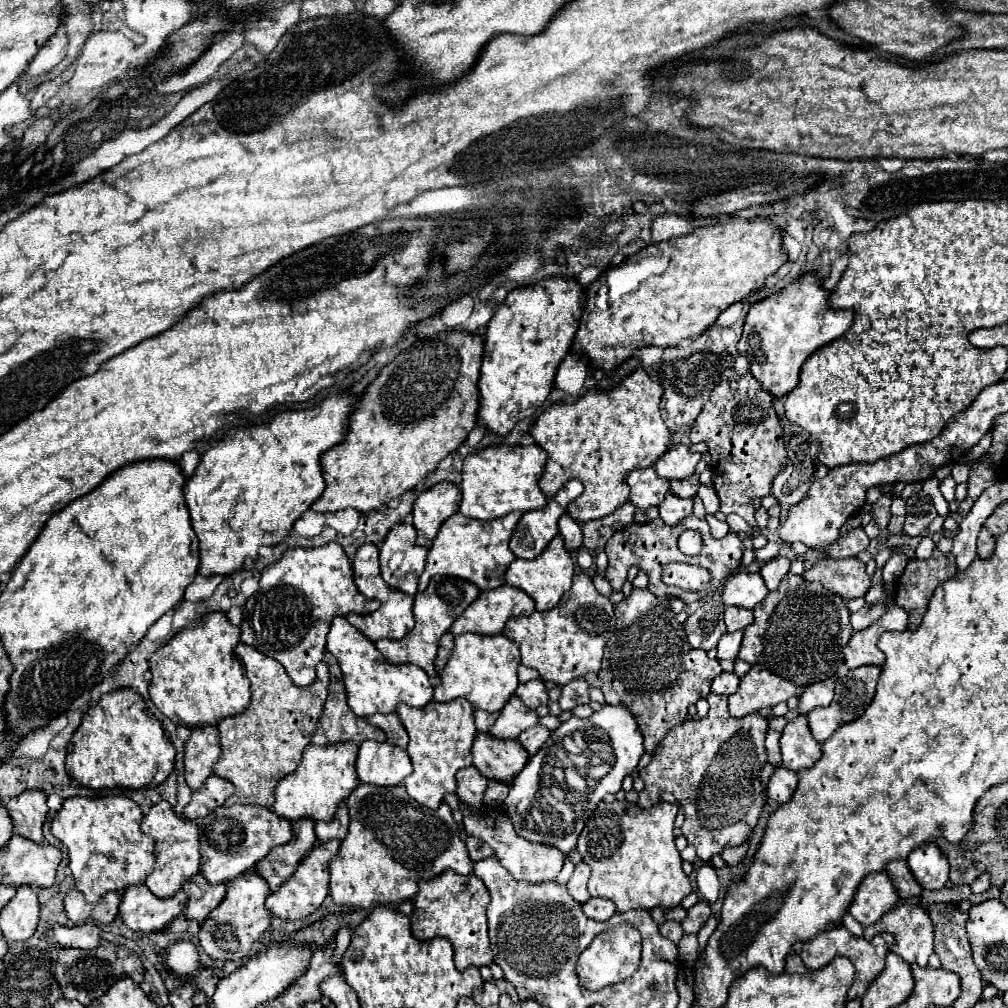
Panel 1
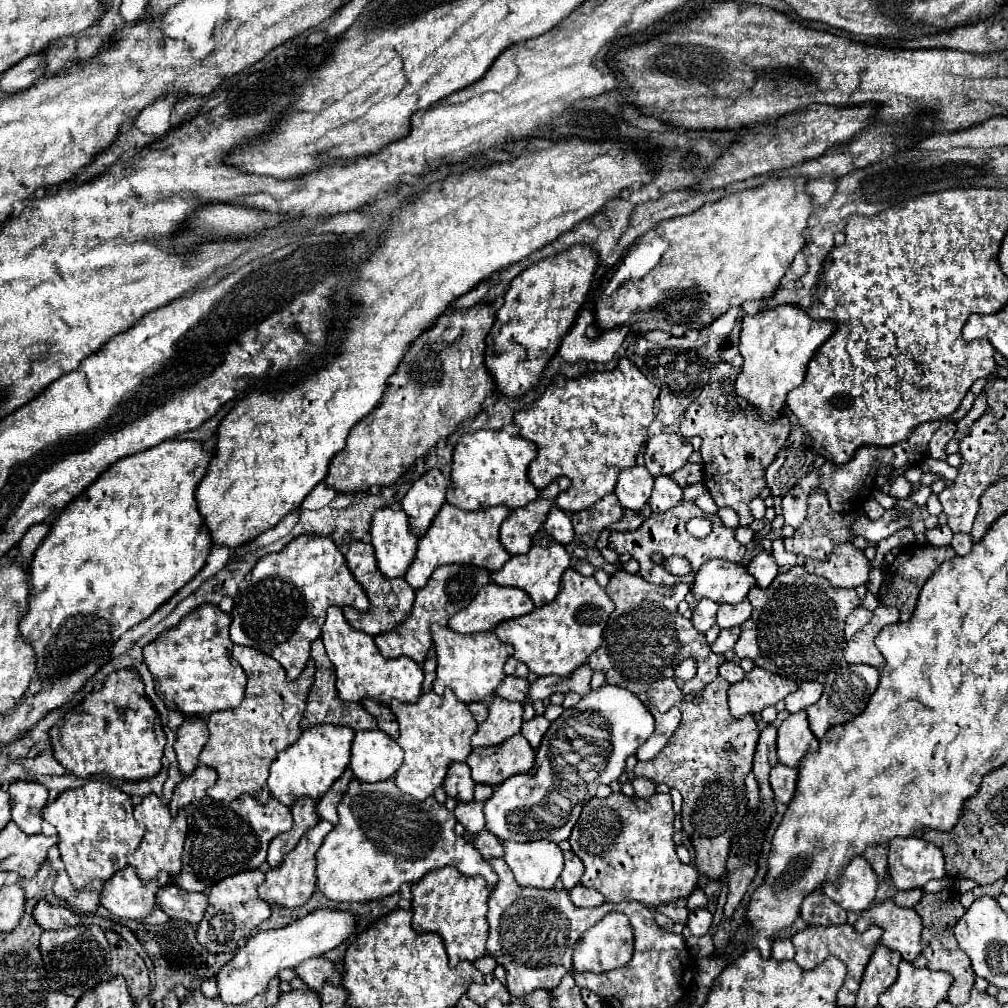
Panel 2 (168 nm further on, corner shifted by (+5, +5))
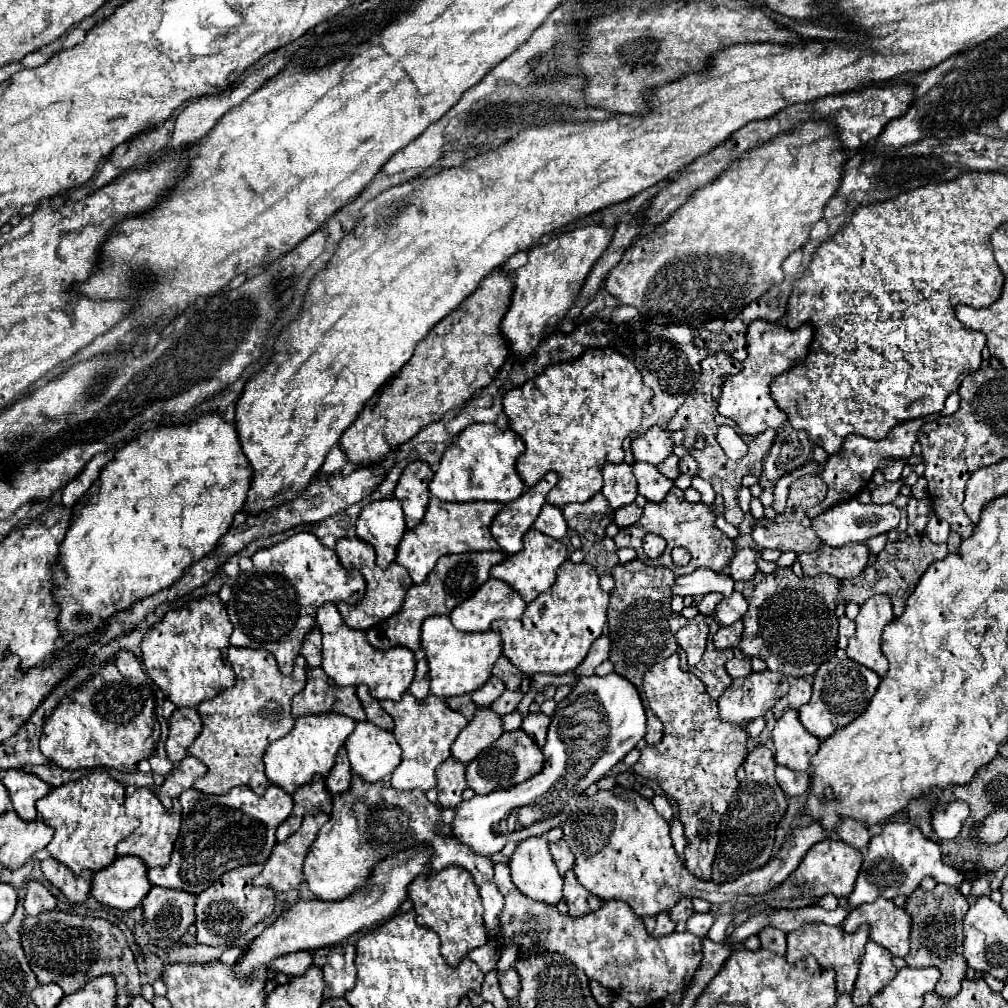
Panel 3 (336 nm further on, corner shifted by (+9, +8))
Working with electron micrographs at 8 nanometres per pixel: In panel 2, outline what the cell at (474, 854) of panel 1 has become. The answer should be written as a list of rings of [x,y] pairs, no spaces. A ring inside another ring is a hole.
[[[487,831],[477,833],[473,839],[471,839],[471,835],[469,835],[469,841],[481,851],[481,855],[483,855],[485,859],[503,858],[505,855],[500,840],[497,839],[497,837],[493,837],[491,833],[487,833]]]

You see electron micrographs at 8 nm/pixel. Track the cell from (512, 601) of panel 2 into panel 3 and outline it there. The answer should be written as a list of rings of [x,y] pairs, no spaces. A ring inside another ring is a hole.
[[[489,578],[471,598],[459,604],[449,618],[457,630],[485,632],[493,620],[519,618],[525,606],[523,598],[509,584]]]

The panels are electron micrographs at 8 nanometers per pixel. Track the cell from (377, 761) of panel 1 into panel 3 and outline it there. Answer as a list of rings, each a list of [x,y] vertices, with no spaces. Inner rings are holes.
[[[359,722],[345,740],[345,750],[355,774],[377,782],[389,776],[401,762],[401,748],[393,734],[371,722]]]

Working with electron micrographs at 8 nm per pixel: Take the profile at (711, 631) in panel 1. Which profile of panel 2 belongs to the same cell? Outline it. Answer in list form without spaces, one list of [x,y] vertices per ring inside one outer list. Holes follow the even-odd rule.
[[[701,599],[699,605],[693,609],[693,623],[695,623],[695,629],[699,631],[707,631],[715,625],[715,615],[717,615],[717,609],[719,609],[719,603],[711,601],[711,599]]]

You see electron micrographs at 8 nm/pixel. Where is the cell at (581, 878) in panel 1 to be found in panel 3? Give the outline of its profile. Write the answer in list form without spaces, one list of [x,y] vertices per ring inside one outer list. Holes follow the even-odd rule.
[[[559,840],[559,842],[555,842],[555,844],[549,844],[549,850],[551,850],[551,854],[553,854],[553,860],[555,860],[561,876],[563,876],[565,872],[573,870],[573,866],[575,866],[575,856],[573,856],[573,852],[569,850],[569,846],[567,846],[565,840]]]

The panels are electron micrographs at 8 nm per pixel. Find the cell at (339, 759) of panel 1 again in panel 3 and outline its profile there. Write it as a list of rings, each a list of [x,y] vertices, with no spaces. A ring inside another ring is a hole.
[[[303,716],[295,720],[295,728],[281,740],[271,742],[265,752],[265,772],[271,784],[293,794],[299,786],[313,780],[313,776],[327,778],[335,764],[335,756],[347,736],[355,730],[355,720],[349,716]]]

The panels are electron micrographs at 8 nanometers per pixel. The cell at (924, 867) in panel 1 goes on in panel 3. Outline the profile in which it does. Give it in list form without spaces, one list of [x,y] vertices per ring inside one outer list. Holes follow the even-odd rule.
[[[889,822],[887,826],[883,826],[881,834],[871,838],[855,890],[849,896],[849,908],[865,904],[865,902],[873,902],[879,896],[883,896],[887,900],[893,900],[899,894],[909,896],[911,892],[915,892],[919,888],[919,884],[925,876],[931,876],[935,882],[955,886],[955,888],[959,888],[961,882],[966,878],[965,872],[959,872],[941,862],[939,842],[925,838],[921,834],[921,830],[909,822],[907,824]]]

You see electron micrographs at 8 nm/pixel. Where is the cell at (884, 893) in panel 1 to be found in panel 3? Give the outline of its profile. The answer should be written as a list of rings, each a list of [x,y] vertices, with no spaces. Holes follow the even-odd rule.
[[[825,838],[807,852],[807,856],[801,860],[799,868],[787,878],[787,882],[775,888],[775,892],[769,892],[763,900],[775,908],[801,908],[801,906],[811,906],[823,894],[849,898],[849,894],[855,888],[861,864],[863,856],[859,850],[851,848],[847,842],[839,838]]]

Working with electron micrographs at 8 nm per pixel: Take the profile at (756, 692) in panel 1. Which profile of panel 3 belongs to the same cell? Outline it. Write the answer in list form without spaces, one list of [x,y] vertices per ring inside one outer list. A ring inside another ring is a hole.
[[[765,670],[737,678],[719,696],[719,716],[725,722],[745,724],[757,716],[765,716],[789,692],[789,680],[783,674]]]

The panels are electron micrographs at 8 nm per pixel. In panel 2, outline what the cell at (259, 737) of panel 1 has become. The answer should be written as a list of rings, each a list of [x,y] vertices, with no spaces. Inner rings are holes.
[[[235,645],[231,654],[247,675],[245,697],[239,707],[231,711],[215,711],[207,717],[209,741],[203,747],[199,761],[213,767],[219,775],[217,783],[207,791],[209,797],[227,803],[247,793],[265,805],[271,797],[267,777],[273,759],[301,737],[299,721],[303,719],[305,699],[313,685],[315,663],[309,659],[307,667],[295,681],[285,681],[283,667],[269,655],[243,645]]]

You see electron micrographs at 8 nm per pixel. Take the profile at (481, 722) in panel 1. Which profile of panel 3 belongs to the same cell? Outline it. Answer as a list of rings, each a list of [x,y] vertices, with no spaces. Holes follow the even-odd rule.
[[[463,694],[463,696],[455,696],[455,698],[449,698],[447,700],[447,704],[453,708],[453,710],[457,710],[457,712],[461,712],[467,720],[471,720],[473,718],[473,714],[475,714],[475,702],[471,700],[471,694]]]

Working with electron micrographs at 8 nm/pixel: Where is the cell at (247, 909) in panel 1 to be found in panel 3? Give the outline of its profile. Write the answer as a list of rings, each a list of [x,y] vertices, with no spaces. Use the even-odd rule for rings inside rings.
[[[263,866],[237,868],[235,872],[225,872],[215,884],[197,894],[197,942],[207,946],[229,946],[235,938],[243,936],[251,926],[263,922],[273,914],[275,894],[269,888],[255,888],[253,878],[261,872]]]

